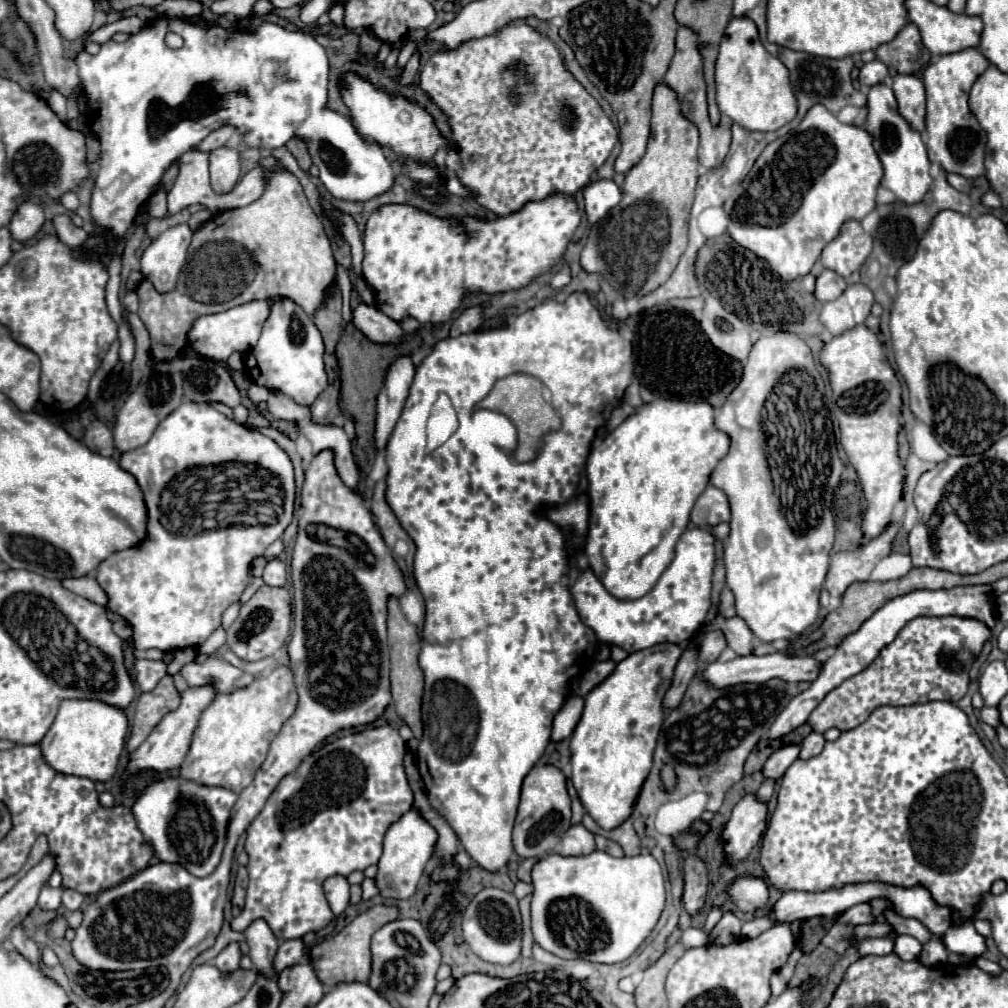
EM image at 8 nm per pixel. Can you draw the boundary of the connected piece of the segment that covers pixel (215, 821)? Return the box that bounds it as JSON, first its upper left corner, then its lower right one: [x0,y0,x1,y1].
[133,777,237,877]

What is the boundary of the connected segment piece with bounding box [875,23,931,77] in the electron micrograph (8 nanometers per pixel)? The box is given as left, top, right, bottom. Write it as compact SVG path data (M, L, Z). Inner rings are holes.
M907 23L893 41L877 47L875 57L887 65L891 77L899 73L913 75L925 69L925 65L931 61L931 53L923 45L919 29L915 29L911 23Z

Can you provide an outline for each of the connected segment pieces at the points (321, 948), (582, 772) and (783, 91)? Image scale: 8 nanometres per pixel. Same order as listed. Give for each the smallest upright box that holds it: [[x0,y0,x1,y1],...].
[[311,905,399,987],[569,643,683,831],[715,17,797,131]]

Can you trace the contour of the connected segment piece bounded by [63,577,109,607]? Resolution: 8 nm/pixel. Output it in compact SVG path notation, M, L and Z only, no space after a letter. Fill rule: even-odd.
M95 577L65 579L65 581L63 581L63 585L65 585L69 591L73 591L73 593L77 593L77 595L81 595L81 597L87 597L89 601L95 601L97 605L107 607L107 603L109 603L107 593L99 587L99 583L95 581Z

